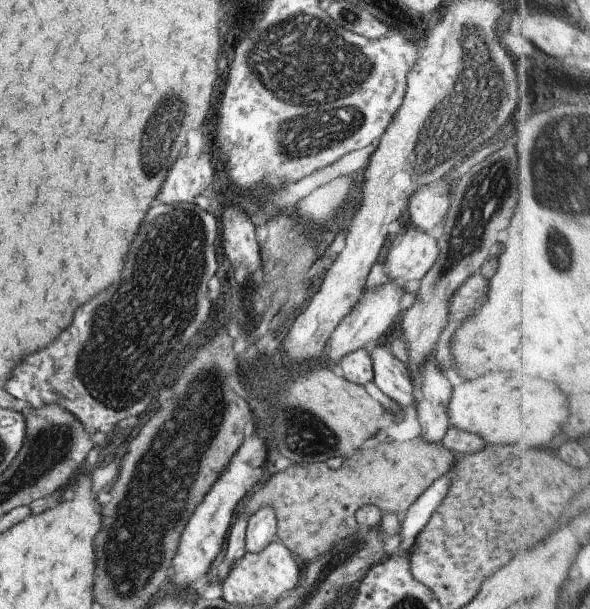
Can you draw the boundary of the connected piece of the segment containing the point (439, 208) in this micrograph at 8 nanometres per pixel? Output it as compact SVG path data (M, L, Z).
M443 182L422 185L407 202L411 226L421 233L442 225L448 210L450 196Z

